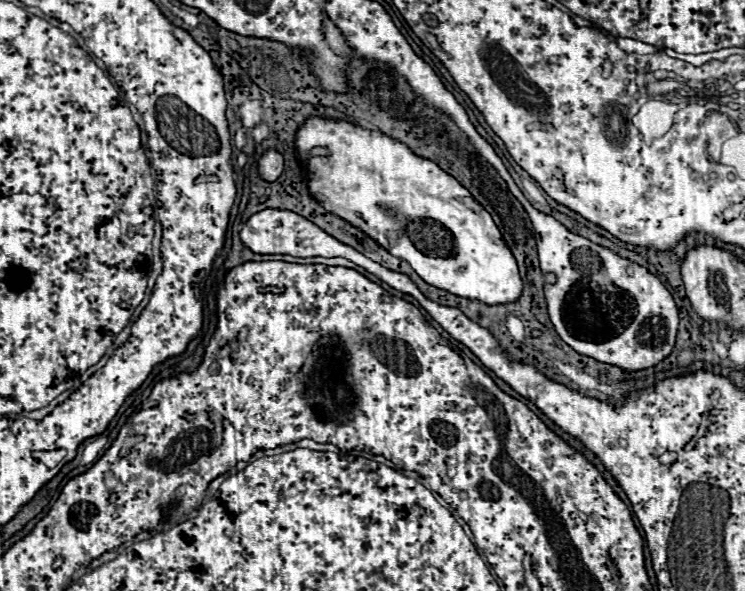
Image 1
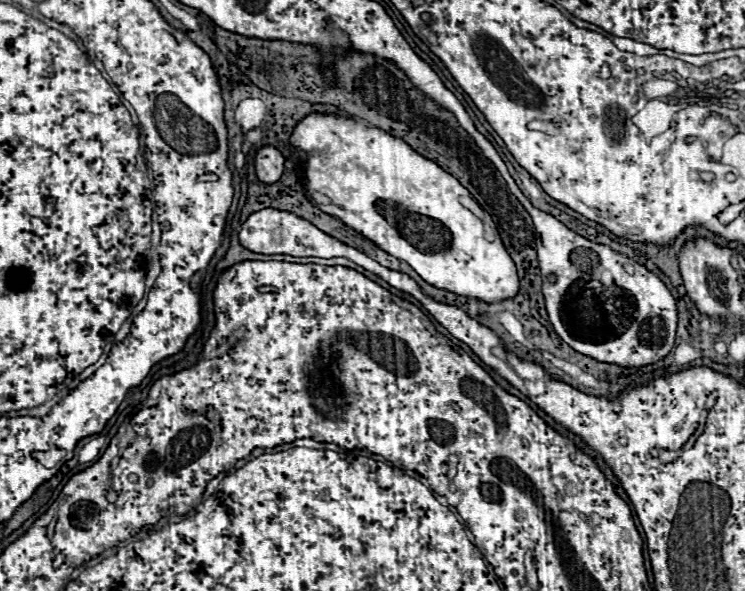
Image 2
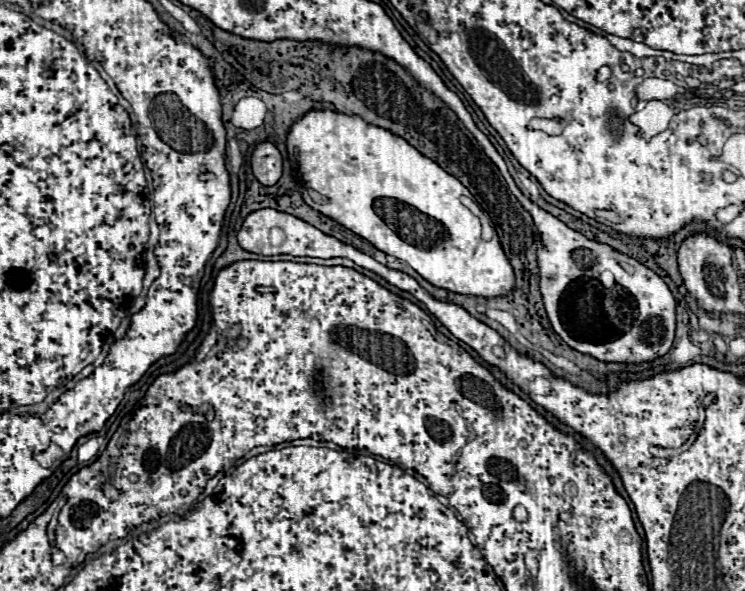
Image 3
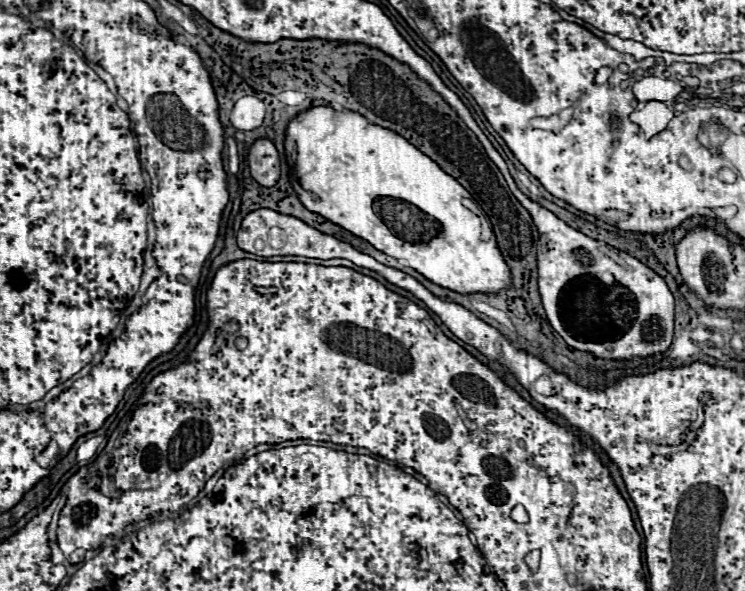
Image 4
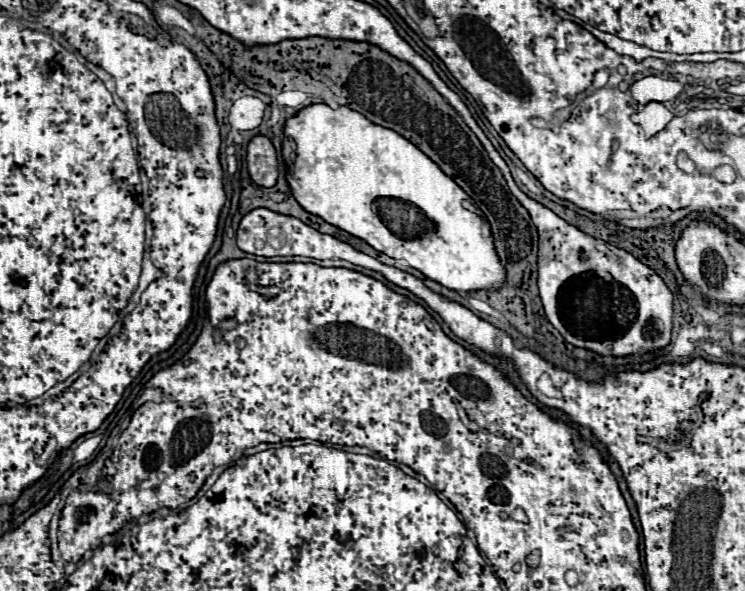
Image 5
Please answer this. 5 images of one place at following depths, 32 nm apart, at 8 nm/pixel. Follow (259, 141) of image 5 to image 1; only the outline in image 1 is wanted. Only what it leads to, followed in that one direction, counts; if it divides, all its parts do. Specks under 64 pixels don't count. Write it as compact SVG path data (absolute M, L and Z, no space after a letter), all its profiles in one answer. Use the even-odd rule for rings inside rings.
M266 150L258 158L258 172L260 172L260 178L266 182L278 180L282 174L282 166L284 166L284 158L276 150Z

